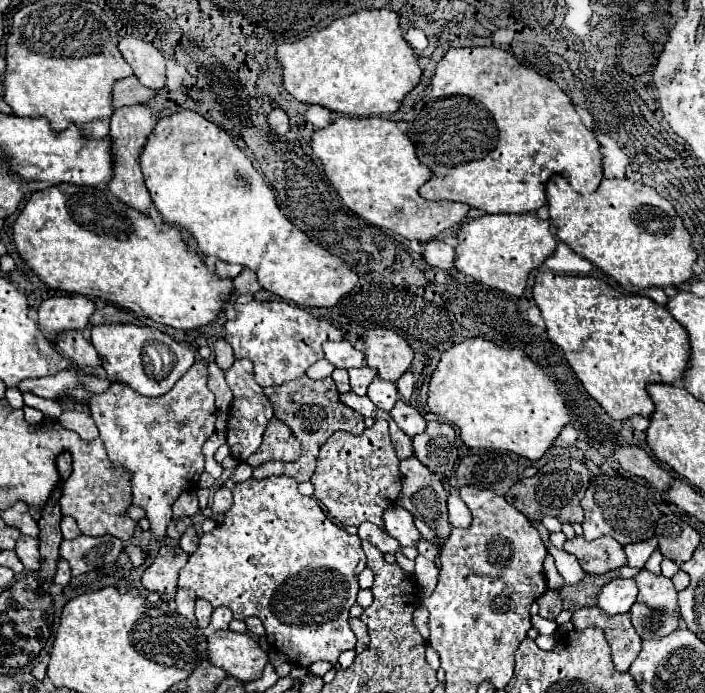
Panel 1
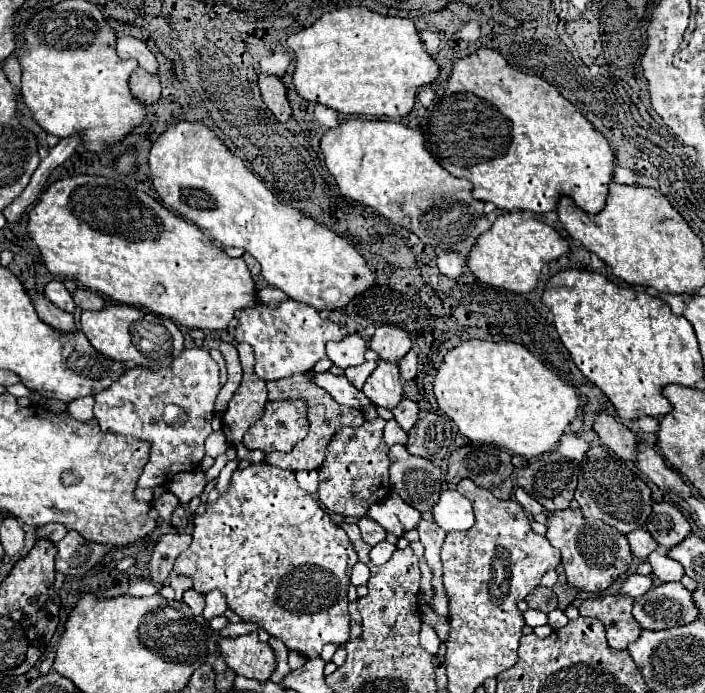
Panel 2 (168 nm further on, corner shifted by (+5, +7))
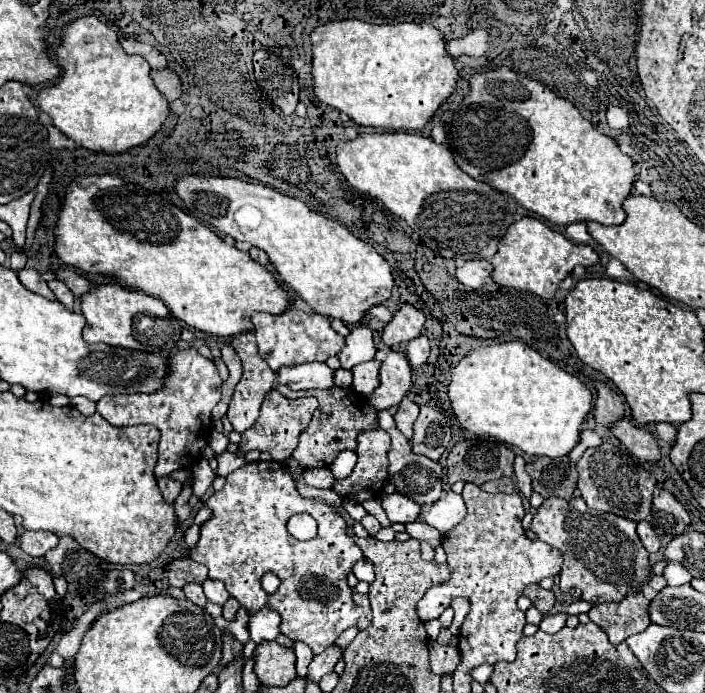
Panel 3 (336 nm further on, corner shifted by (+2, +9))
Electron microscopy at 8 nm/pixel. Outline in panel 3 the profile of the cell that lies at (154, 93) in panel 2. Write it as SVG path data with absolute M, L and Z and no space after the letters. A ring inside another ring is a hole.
M170 68L152 70L150 72L150 78L152 78L154 86L162 92L162 96L166 96L168 102L174 102L180 96L180 92L182 92L180 80L178 80L178 76Z

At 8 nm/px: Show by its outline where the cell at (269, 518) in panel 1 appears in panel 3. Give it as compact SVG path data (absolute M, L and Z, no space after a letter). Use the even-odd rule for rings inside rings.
M248 462L226 476L226 486L220 492L214 492L206 506L212 510L212 518L200 526L200 540L190 550L190 558L208 566L210 580L222 580L230 596L234 596L248 614L256 614L262 608L276 610L282 618L280 632L290 640L300 640L312 648L314 654L324 652L336 642L336 638L346 630L356 626L362 616L362 608L354 604L352 590L346 582L346 576L352 572L354 564L364 556L362 550L348 538L344 518L328 504L316 502L314 498L302 498L296 490L294 476L288 472L284 462ZM306 512L318 522L316 538L308 542L296 540L286 530L286 522L292 514ZM266 572L274 572L280 578L280 586L274 594L266 594L260 586L260 578Z

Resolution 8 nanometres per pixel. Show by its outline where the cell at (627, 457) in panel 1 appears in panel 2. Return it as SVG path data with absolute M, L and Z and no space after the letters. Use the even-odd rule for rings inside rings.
M605 412L597 414L593 430L599 434L601 442L605 446L609 446L617 456L621 456L625 460L635 460L639 440L627 426L617 422L613 416L609 416Z

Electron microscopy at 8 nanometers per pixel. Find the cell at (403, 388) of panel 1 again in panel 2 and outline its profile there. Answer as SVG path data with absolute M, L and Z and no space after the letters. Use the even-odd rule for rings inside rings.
M409 350L409 354L399 360L399 368L401 368L403 380L413 380L417 374L417 352Z

